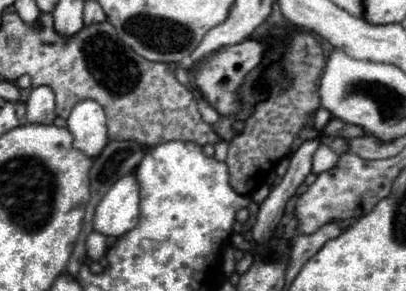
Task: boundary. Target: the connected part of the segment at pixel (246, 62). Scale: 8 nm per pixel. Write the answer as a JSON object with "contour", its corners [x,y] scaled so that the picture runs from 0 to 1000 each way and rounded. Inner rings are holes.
{"contour":[[[603,137],[594,151],[549,165],[544,179],[530,179],[525,192],[515,192],[515,206],[500,206],[495,220],[475,227],[480,234],[480,275],[490,309],[500,316],[500,337],[539,385],[539,392],[579,392],[589,378],[589,344],[584,344],[584,302],[594,296],[603,254],[628,234],[643,213],[648,192],[648,158],[628,137]]]}

